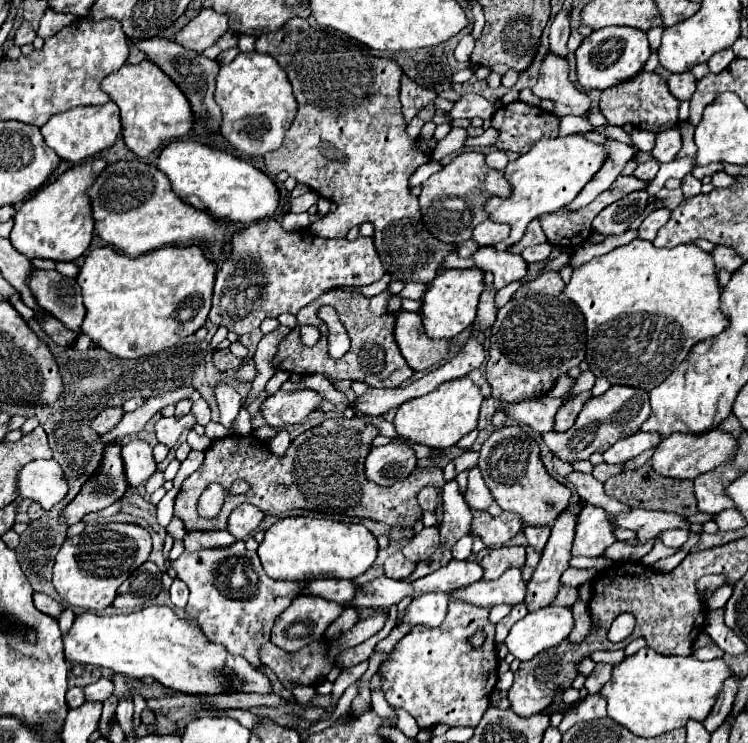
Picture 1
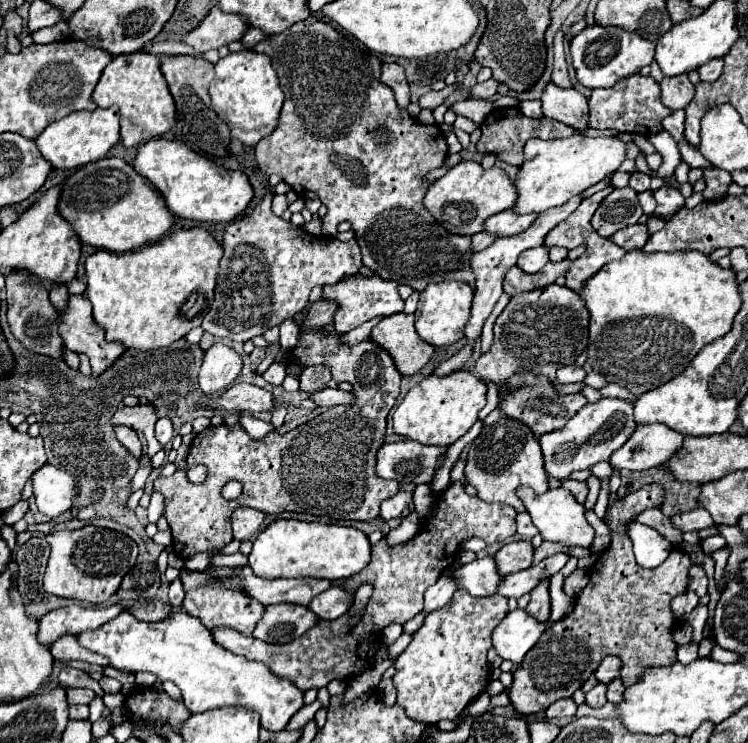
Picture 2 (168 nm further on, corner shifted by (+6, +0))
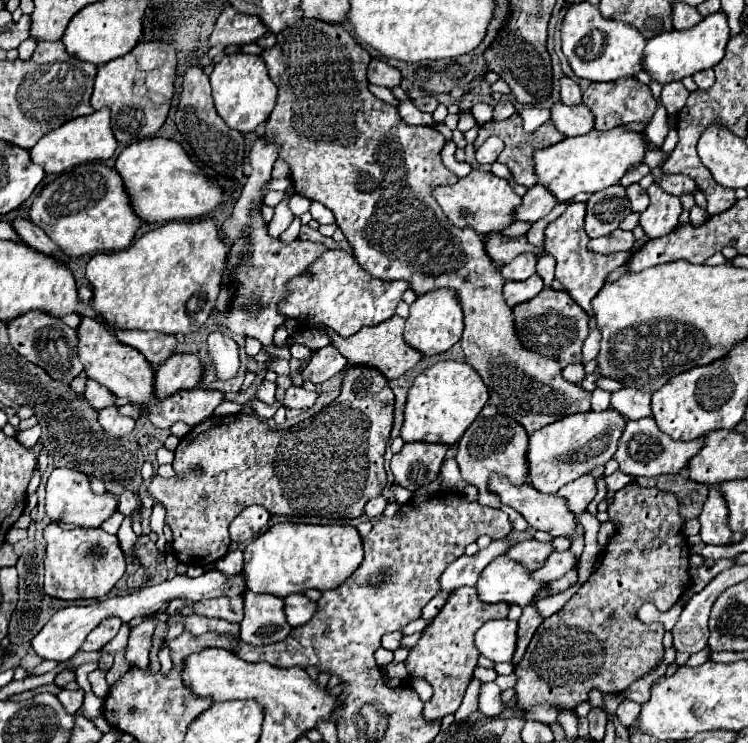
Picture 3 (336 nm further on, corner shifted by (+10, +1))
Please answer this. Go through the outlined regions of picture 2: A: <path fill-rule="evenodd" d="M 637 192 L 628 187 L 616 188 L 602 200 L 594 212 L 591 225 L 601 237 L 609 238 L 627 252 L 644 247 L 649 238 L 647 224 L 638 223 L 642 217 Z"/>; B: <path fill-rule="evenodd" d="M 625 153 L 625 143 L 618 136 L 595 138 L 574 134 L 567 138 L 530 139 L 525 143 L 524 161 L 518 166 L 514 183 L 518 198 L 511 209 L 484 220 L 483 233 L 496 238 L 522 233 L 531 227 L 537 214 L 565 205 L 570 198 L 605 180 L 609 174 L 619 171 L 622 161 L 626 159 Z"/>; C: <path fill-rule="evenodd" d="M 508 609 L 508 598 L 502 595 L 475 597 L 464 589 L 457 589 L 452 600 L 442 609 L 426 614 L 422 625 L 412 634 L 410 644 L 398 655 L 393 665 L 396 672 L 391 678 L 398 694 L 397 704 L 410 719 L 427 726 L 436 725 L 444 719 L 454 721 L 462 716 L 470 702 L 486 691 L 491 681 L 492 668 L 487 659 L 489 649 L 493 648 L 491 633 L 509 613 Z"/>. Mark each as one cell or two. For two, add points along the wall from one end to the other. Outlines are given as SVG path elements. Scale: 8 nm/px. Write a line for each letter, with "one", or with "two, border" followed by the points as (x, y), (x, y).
A: two, border (637, 223), (625, 226), (608, 237)
B: two, border (510, 209), (517, 213), (534, 212), (536, 214)
C: one

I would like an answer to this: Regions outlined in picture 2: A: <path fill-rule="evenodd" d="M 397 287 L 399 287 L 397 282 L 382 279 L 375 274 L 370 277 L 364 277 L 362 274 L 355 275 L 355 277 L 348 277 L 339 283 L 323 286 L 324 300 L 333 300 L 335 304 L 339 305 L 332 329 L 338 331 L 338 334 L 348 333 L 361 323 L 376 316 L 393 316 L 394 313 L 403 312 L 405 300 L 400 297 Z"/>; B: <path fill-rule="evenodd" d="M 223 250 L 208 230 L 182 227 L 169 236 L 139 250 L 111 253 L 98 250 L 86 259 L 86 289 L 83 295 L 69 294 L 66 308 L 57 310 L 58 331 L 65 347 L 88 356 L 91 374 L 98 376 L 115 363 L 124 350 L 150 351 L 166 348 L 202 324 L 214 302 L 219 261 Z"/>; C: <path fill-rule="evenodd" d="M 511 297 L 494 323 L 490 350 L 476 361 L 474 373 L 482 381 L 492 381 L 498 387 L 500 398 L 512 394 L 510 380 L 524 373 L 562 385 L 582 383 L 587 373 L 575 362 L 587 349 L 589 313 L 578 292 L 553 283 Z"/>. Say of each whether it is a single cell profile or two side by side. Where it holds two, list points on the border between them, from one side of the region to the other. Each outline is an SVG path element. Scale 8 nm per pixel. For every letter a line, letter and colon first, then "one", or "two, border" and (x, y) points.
A: one
B: two, border (82, 295), (89, 300), (92, 318), (103, 330), (104, 337), (119, 342), (125, 349)
C: two, border (574, 364), (562, 366), (556, 372), (557, 380)

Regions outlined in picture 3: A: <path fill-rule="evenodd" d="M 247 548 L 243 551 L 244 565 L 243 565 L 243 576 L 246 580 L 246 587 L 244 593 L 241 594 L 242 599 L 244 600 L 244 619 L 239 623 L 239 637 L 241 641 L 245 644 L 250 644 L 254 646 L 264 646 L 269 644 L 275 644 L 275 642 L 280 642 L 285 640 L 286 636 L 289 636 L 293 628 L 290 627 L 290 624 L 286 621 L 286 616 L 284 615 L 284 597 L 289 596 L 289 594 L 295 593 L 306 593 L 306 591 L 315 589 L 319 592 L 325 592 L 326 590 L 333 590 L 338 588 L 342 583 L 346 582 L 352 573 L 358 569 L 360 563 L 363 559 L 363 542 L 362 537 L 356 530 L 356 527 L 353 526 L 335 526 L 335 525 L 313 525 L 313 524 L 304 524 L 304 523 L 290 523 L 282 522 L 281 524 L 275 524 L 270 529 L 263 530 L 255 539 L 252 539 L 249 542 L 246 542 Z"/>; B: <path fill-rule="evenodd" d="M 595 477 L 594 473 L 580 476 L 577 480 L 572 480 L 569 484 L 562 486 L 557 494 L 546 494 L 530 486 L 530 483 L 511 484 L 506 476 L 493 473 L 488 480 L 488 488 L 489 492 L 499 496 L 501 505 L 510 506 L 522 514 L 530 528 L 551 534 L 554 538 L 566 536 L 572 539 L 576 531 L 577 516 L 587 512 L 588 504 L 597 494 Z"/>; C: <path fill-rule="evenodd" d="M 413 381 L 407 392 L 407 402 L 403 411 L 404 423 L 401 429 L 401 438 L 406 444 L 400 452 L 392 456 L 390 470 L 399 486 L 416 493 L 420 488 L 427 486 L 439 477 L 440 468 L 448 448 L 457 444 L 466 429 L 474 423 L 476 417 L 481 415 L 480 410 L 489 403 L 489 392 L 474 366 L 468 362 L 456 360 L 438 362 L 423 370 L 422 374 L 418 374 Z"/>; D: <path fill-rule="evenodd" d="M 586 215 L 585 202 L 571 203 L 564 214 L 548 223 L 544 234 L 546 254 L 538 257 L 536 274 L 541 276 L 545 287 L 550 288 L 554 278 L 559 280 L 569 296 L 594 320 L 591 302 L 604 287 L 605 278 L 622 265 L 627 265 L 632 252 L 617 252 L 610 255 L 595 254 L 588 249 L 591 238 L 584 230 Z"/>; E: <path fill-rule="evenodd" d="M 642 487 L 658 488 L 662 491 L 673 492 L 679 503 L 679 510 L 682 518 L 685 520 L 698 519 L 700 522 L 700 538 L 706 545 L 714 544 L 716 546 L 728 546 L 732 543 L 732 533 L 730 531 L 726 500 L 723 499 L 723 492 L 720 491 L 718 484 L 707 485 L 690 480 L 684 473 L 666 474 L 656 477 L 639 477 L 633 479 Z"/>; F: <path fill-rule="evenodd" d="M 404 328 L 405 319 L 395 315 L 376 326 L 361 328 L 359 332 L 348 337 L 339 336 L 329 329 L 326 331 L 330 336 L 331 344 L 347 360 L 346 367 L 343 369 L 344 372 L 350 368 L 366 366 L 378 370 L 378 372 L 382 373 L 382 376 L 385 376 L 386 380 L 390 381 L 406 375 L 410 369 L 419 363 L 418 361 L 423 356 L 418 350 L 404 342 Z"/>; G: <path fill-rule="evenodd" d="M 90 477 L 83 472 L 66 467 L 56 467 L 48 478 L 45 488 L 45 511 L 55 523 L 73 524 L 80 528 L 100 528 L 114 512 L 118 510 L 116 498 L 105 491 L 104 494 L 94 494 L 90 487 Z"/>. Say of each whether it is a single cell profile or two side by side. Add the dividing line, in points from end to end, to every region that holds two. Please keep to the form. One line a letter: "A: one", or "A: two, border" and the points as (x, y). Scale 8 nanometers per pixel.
A: two, border (247, 589), (258, 593), (270, 593), (283, 598)
B: two, border (556, 494), (566, 505), (576, 516)
C: two, border (406, 443), (408, 441), (424, 441), (443, 443), (449, 446)
D: two, border (546, 253), (549, 253), (554, 259), (555, 277)
E: two, border (709, 485), (708, 493), (698, 513), (698, 518)
F: one
G: one

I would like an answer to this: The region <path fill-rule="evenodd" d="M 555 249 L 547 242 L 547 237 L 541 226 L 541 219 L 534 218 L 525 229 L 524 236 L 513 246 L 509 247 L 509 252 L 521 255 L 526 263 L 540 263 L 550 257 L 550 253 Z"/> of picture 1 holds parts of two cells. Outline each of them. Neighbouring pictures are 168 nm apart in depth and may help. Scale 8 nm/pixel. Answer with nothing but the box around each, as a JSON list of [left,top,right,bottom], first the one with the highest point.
[[509,218,547,255],[521,242,555,263]]

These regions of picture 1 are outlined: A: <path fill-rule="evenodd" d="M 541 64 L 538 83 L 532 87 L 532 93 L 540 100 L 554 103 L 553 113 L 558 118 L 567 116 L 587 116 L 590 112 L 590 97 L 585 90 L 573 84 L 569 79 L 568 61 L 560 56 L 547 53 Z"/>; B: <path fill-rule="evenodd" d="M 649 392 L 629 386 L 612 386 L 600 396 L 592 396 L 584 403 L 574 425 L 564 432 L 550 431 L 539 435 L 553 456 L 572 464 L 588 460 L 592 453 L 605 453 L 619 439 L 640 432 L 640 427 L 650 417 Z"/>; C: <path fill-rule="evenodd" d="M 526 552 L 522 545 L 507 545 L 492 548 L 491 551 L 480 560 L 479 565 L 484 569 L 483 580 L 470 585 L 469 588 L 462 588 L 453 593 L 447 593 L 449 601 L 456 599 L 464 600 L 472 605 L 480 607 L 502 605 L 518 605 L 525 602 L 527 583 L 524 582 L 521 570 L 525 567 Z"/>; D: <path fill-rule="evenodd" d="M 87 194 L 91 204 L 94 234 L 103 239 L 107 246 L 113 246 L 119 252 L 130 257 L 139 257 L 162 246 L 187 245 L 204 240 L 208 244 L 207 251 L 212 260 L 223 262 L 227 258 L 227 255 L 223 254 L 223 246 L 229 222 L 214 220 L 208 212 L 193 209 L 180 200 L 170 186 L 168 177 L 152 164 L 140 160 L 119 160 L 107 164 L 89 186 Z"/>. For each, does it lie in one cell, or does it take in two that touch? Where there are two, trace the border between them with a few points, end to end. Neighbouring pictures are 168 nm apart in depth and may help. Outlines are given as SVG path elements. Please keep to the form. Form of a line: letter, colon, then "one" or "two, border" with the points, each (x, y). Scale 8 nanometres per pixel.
A: one
B: one
C: two, border (520, 570), (517, 567), (508, 568), (495, 578), (483, 580)
D: one

